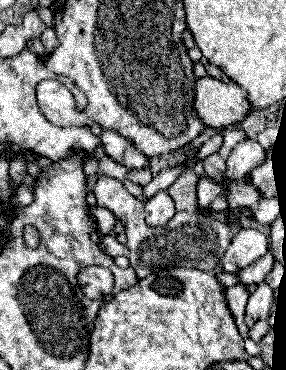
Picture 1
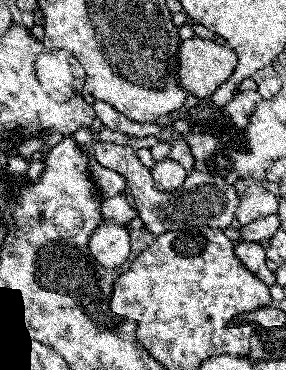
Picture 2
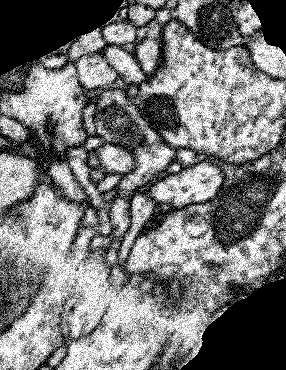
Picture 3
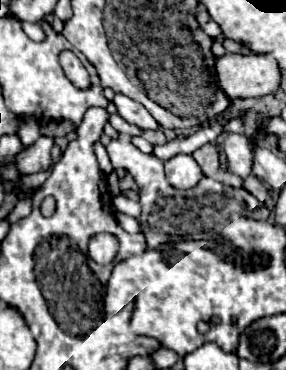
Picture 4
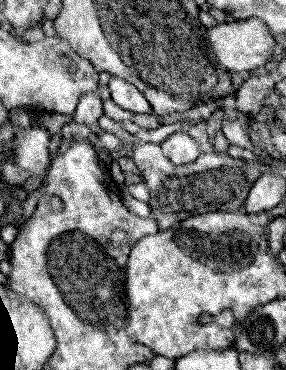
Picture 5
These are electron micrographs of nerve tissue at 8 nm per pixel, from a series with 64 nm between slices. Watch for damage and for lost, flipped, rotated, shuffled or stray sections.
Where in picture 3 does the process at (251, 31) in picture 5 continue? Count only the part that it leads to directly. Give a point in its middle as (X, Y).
(4, 179)

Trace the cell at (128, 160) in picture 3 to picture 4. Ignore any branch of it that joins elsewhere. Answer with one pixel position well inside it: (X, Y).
(183, 172)

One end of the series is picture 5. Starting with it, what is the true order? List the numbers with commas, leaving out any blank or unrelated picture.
5, 4, 1, 2, 3

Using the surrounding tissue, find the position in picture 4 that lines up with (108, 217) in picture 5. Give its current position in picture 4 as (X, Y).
(95, 229)

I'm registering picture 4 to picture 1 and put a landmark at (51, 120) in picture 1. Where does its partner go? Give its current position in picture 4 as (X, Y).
(74, 87)

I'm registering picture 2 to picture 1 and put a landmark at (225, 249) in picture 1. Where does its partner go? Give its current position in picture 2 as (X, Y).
(238, 205)

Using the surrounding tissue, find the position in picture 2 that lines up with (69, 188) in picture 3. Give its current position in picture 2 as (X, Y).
(160, 124)

